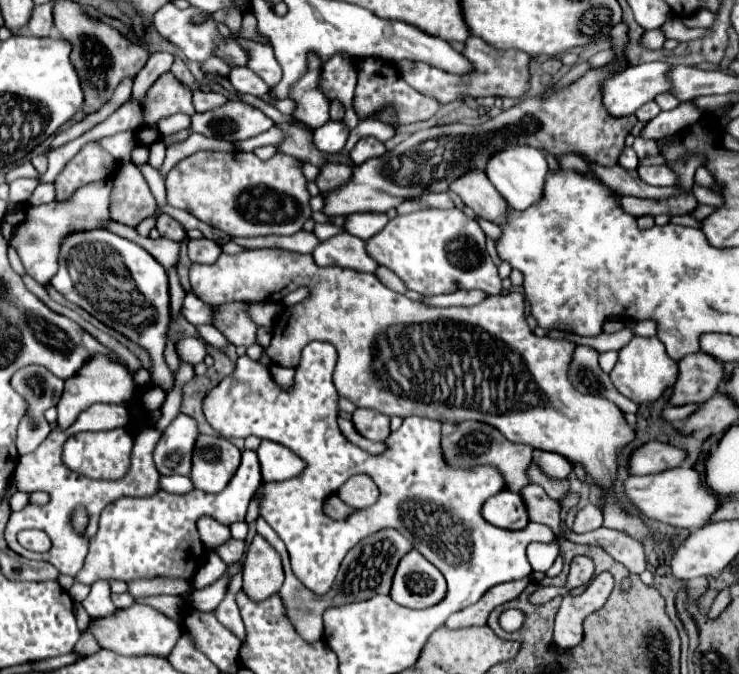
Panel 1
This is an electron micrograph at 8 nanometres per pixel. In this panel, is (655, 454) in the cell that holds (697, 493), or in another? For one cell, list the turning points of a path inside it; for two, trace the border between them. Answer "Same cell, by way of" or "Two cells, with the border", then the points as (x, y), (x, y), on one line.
Two cells, with the border (630, 475), (643, 476), (661, 473), (661, 471), (676, 469), (677, 467), (684, 466), (687, 464)

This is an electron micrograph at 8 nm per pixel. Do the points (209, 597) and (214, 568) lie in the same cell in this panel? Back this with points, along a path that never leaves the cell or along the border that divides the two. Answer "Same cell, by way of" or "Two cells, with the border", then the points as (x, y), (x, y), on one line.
Two cells, with the border (192, 589), (204, 589), (205, 587), (209, 587), (209, 585), (213, 585), (213, 583), (215, 583), (215, 581), (218, 581), (221, 577), (226, 577)

